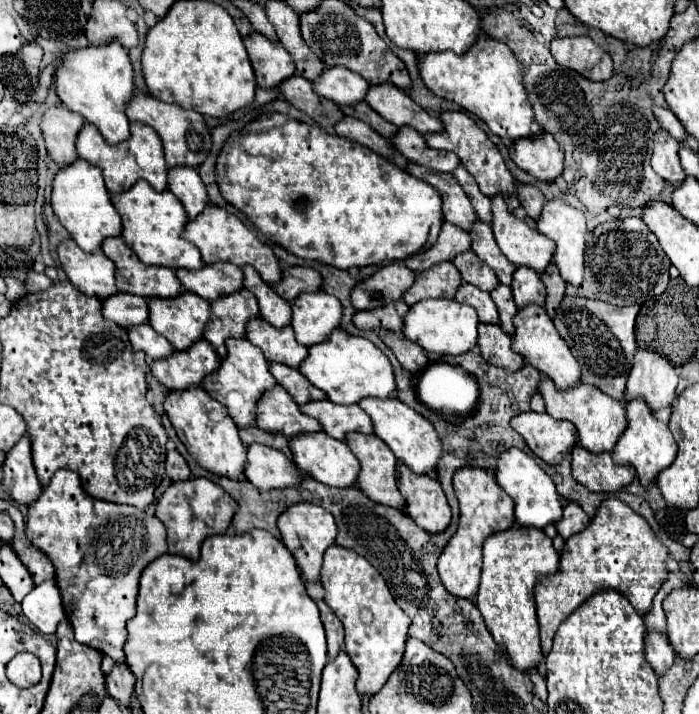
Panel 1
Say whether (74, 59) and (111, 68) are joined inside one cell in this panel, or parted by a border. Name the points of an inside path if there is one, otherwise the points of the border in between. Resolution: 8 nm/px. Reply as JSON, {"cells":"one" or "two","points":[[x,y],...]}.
{"cells":"one","points":[[109,71]]}

